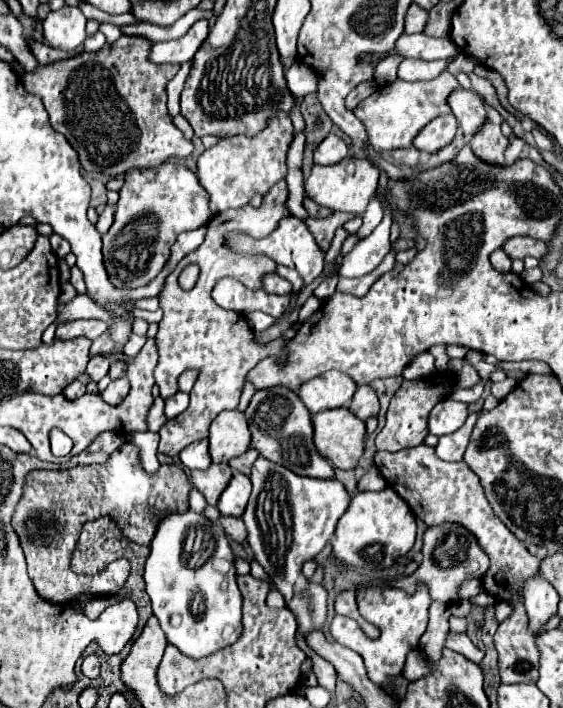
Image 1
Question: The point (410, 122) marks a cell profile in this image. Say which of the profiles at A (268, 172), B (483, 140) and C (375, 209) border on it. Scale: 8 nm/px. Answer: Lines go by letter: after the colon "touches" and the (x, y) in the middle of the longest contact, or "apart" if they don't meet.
A: apart
B: apart
C: apart

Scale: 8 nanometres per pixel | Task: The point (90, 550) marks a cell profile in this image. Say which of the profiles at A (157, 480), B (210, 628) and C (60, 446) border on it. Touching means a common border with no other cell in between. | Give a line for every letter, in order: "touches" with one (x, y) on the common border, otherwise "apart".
A: touches (80, 534)
B: touches (144, 581)
C: apart

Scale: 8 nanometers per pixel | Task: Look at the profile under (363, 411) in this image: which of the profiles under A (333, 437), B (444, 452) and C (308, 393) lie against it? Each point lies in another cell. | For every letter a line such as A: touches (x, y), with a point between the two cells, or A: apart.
A: touches (355, 415)
B: apart
C: touches (352, 396)

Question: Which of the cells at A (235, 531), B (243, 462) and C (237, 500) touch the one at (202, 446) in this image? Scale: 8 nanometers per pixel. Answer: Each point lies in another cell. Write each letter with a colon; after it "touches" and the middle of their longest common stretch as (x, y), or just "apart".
A: apart
B: apart
C: apart

